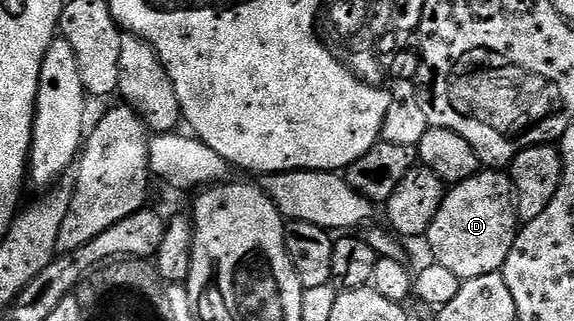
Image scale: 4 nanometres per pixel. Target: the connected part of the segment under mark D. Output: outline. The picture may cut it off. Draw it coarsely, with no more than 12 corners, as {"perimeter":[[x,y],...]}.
{"perimeter":[[512,178],[452,184],[427,232],[463,281],[504,268],[518,230]]}

